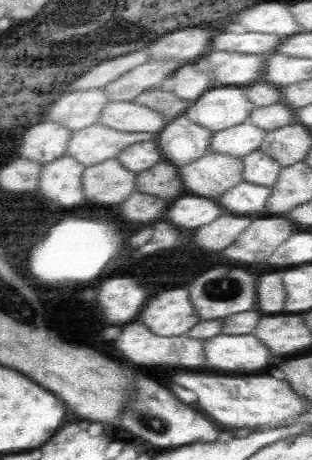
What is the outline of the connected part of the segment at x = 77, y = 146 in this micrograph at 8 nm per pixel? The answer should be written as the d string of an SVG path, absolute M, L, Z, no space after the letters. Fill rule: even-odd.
M92 124L87 128L72 131L64 154L85 167L114 158L128 146L154 140L155 134L118 132L112 128Z

